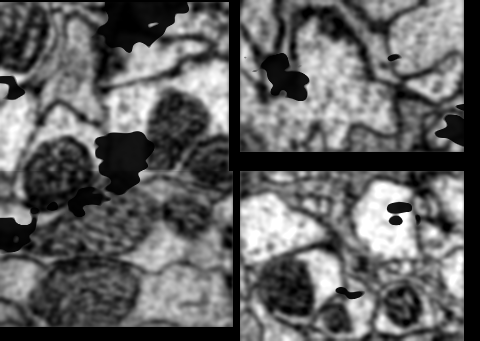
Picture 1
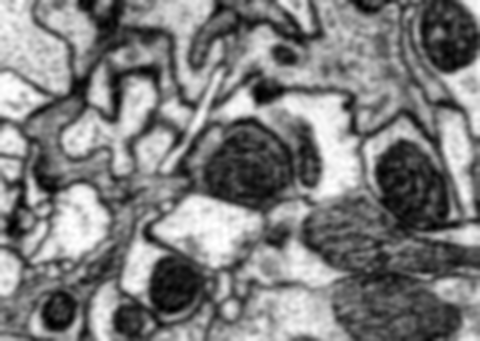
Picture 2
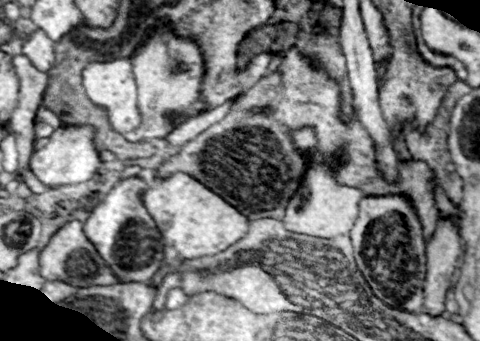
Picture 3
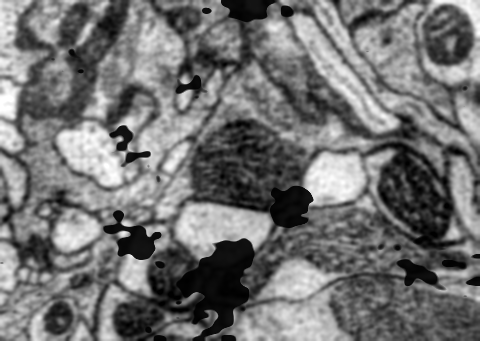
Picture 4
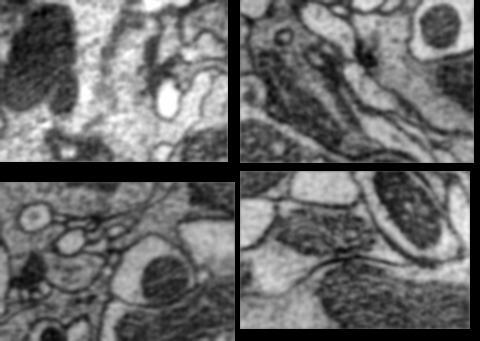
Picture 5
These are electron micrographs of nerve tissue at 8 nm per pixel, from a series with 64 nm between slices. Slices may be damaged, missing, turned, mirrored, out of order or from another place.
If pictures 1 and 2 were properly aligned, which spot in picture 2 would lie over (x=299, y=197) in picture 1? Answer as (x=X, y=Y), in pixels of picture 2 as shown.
(x=164, y=198)

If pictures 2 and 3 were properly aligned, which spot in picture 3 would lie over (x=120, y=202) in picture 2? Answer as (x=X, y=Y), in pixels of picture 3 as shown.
(x=117, y=153)

